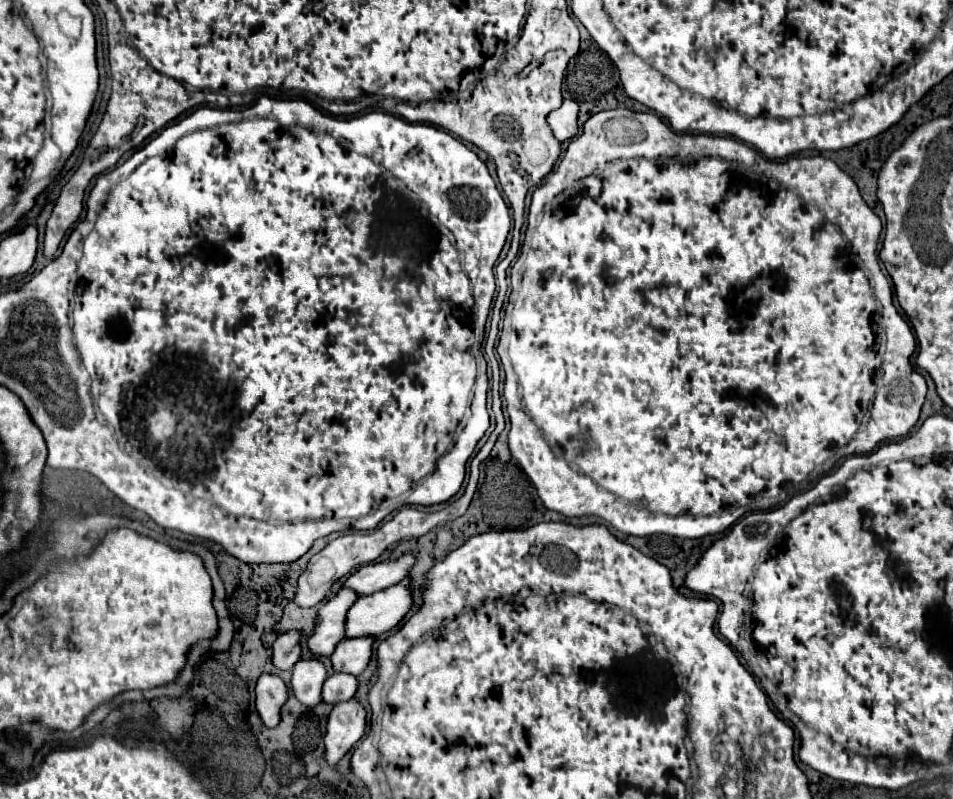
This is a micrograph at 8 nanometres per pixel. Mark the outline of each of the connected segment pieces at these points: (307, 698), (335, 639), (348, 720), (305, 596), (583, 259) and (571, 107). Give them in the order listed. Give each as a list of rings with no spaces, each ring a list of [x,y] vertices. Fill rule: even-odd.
[[[301,659],[293,667],[293,677],[291,677],[291,687],[295,697],[303,701],[303,705],[315,707],[321,701],[321,687],[325,679],[327,679],[327,669],[323,661]]]
[[[341,589],[333,599],[329,599],[319,611],[321,621],[315,625],[315,635],[307,639],[307,645],[317,655],[331,655],[335,645],[345,637],[347,609],[359,599],[353,589]]]
[[[355,697],[335,705],[325,735],[325,759],[329,765],[337,765],[337,761],[363,737],[367,723],[365,717],[367,709]]]
[[[307,573],[301,575],[299,579],[299,589],[297,589],[297,595],[295,595],[295,603],[299,607],[315,607],[317,603],[321,603],[327,595],[327,589],[313,589],[309,583],[307,583]]]
[[[607,109],[585,121],[581,135],[577,135],[571,141],[557,171],[549,175],[545,183],[539,185],[533,193],[525,241],[517,255],[519,259],[511,269],[511,293],[497,352],[505,370],[503,397],[511,419],[509,449],[513,459],[535,485],[547,509],[557,511],[569,519],[599,517],[625,535],[647,537],[663,533],[683,539],[697,539],[729,529],[739,517],[751,511],[783,505],[789,499],[791,487],[809,479],[809,475],[817,467],[825,465],[827,461],[831,461],[833,467],[841,457],[871,453],[877,445],[889,439],[905,437],[917,423],[921,405],[925,401],[927,385],[923,375],[911,363],[911,355],[915,351],[915,337],[911,333],[909,323],[903,319],[903,315],[899,315],[895,305],[891,305],[891,333],[887,333],[881,315],[881,307],[893,303],[891,285],[883,275],[877,259],[881,219],[867,207],[867,203],[859,195],[855,181],[845,171],[841,171],[831,159],[789,157],[789,161],[775,161],[777,181],[773,177],[755,173],[753,169],[767,169],[767,159],[761,153],[757,153],[757,149],[745,143],[739,143],[729,137],[681,135],[669,129],[653,113],[635,113],[631,109]],[[865,409],[869,409],[869,419],[859,427],[859,415]]]
[[[565,99],[559,109],[549,113],[547,121],[549,121],[555,137],[559,141],[567,141],[567,139],[573,139],[579,133],[577,117],[579,117],[579,105],[571,99]]]

